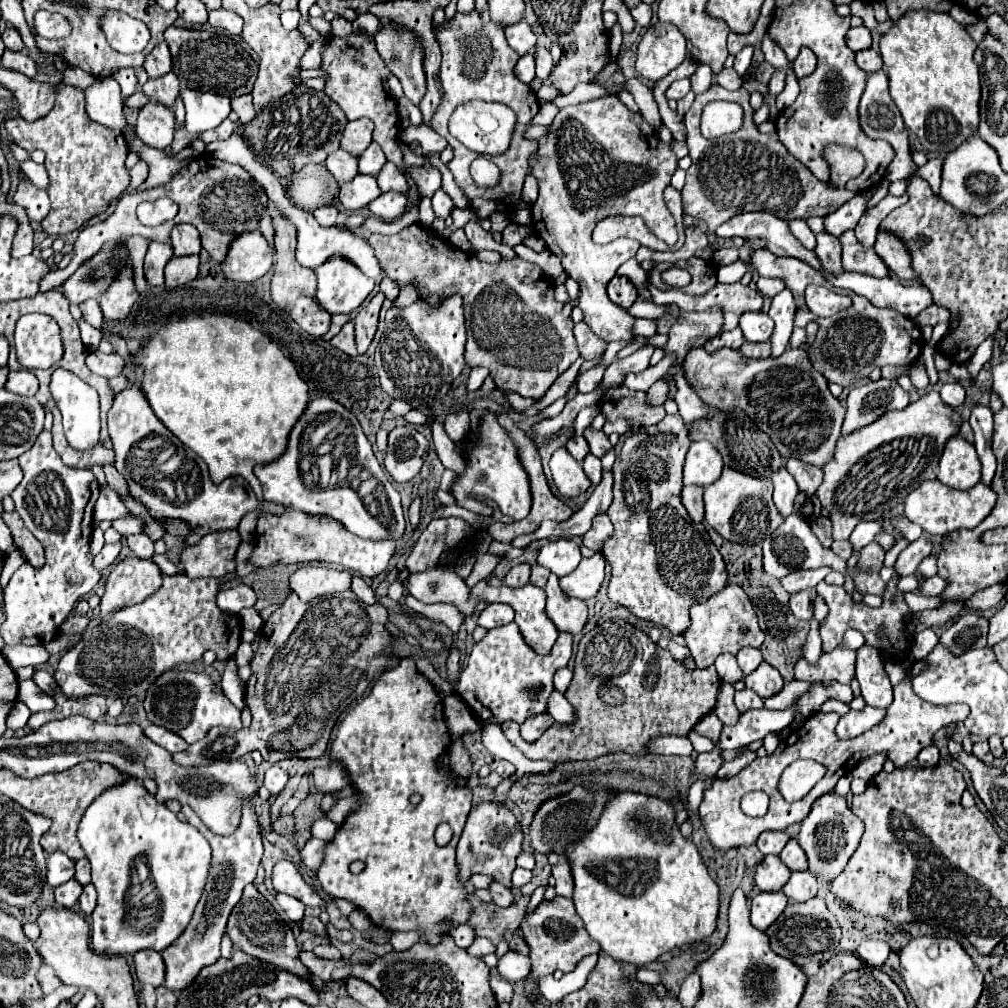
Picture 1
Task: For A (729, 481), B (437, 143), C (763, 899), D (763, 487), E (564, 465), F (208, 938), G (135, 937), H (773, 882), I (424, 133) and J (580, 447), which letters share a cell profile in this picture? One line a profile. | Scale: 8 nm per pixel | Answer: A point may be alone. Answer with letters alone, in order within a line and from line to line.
A D
B I
C
E
F
G
H
J

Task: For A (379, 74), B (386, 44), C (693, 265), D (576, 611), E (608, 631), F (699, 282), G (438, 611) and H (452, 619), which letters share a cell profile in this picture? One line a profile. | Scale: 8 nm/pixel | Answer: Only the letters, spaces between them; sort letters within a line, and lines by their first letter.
A
B
C F
D
E
G H

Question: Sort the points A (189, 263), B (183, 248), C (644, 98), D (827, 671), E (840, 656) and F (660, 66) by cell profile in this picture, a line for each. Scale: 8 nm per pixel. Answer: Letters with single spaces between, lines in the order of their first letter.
A
B
C
D E
F

